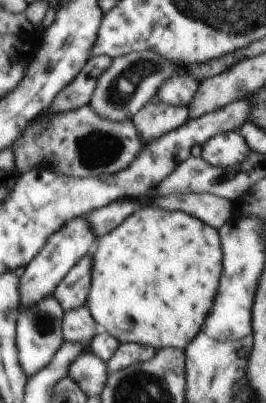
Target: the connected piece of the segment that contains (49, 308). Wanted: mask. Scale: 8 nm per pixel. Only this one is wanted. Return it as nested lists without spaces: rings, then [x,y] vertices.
[[[54,295],[50,296],[49,299],[42,300],[34,308],[18,311],[17,348],[20,350],[21,365],[25,369],[27,377],[32,378],[32,376],[40,374],[56,358],[60,348],[64,346],[64,329],[61,327],[64,316],[65,311]]]

